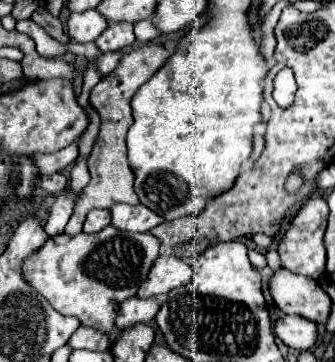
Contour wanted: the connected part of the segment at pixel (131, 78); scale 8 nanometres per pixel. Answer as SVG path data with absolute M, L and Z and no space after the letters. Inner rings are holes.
M142 44L142 46L134 46L132 50L128 50L120 64L112 70L112 74L104 76L90 92L90 104L94 106L94 110L100 114L100 134L98 140L92 148L92 154L88 158L88 170L90 170L90 182L88 186L82 190L78 204L66 224L66 234L80 234L82 232L82 224L86 214L92 208L102 208L108 210L110 206L118 204L118 202L126 202L126 204L138 204L138 196L132 188L134 184L134 172L128 164L128 156L126 156L126 132L132 124L132 110L130 110L130 100L136 94L136 90L150 80L162 66L162 62L168 60L168 56L172 54L172 50L166 44Z

